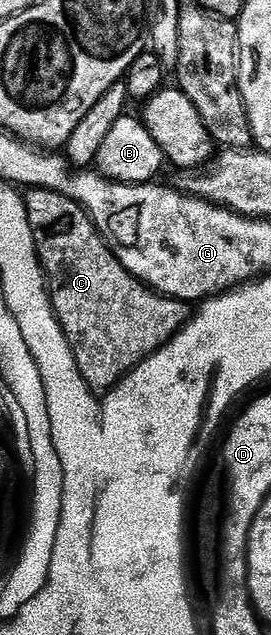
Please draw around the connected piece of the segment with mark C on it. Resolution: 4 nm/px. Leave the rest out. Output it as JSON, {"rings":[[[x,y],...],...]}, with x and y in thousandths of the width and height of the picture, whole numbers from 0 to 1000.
{"rings":[[[162,298],[89,301],[85,310],[122,378],[137,384],[137,405],[151,409],[151,424],[173,446],[181,474],[196,479],[196,493],[210,496],[210,507],[240,534],[255,537],[314,603],[347,617],[399,617],[446,600],[446,576],[498,578],[565,559],[550,551],[550,488],[565,488],[579,501],[594,501],[594,494],[609,494],[609,501],[638,501],[638,513],[668,513],[668,494],[705,494],[705,488],[686,477],[583,463],[517,444],[494,431],[469,428],[299,320],[266,317],[221,298]]]}

